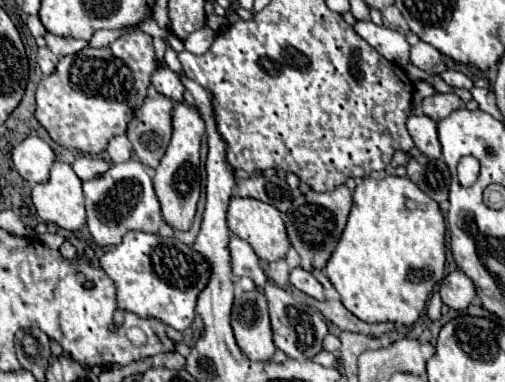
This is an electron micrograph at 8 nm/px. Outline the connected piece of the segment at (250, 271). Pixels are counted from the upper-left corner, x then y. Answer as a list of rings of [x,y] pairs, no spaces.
[[[231,237],[229,241],[229,249],[231,249],[231,267],[233,267],[233,275],[235,277],[251,277],[255,281],[255,285],[261,289],[267,281],[261,265],[259,265],[259,257],[255,255],[253,247],[239,239],[239,237]]]

